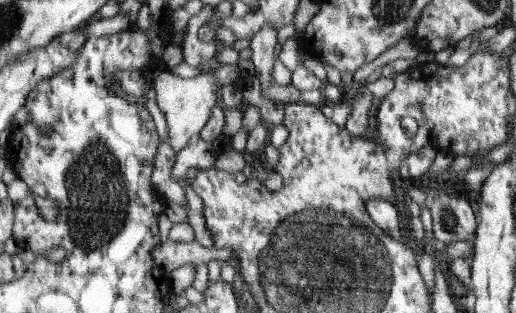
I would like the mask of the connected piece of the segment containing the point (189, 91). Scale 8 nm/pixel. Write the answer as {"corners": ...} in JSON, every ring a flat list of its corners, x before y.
{"corners":[[213,63,193,78,182,78,170,73,169,70,162,71,155,85,158,106,166,118,168,126,168,138,173,151,178,154,184,150,192,136,199,136,200,132,211,119,211,110,220,104,220,91,223,86,232,85,239,80,239,68,235,64]]}

